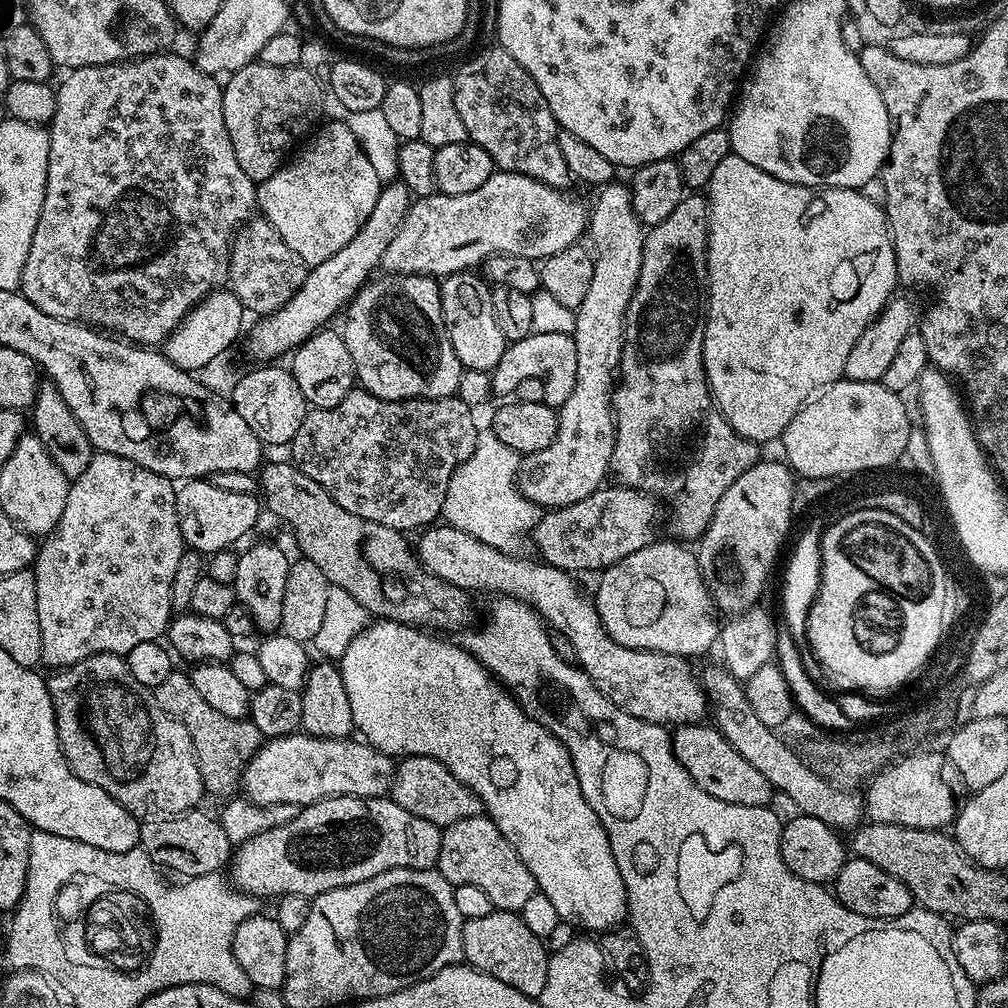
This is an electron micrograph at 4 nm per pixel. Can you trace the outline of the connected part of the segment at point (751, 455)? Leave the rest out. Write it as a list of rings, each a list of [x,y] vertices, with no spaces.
[[[688,194],[683,200],[678,202],[678,206],[674,206],[674,211],[666,218],[662,218],[662,222],[651,225],[647,229],[644,245],[642,246],[642,260],[640,262],[640,272],[636,275],[636,285],[632,290],[632,297],[628,302],[628,308],[624,314],[624,329],[623,339],[620,345],[620,360],[618,367],[618,379],[615,381],[614,387],[610,393],[610,407],[612,410],[612,419],[614,421],[614,435],[612,438],[612,462],[610,465],[611,475],[617,476],[619,483],[625,488],[633,488],[637,492],[647,494],[649,497],[655,498],[657,501],[665,500],[668,503],[668,508],[672,513],[668,516],[668,532],[669,537],[675,538],[680,542],[699,541],[707,531],[710,522],[714,518],[714,510],[718,506],[718,502],[722,498],[722,494],[726,494],[726,490],[730,490],[730,486],[734,486],[734,482],[746,470],[750,470],[750,466],[757,463],[761,459],[761,445],[755,440],[748,440],[747,437],[740,435],[735,428],[732,427],[731,421],[727,416],[720,411],[711,388],[708,386],[708,376],[704,372],[704,322],[706,319],[706,288],[702,283],[702,273],[706,268],[706,253],[708,251],[708,201],[703,195]]]

